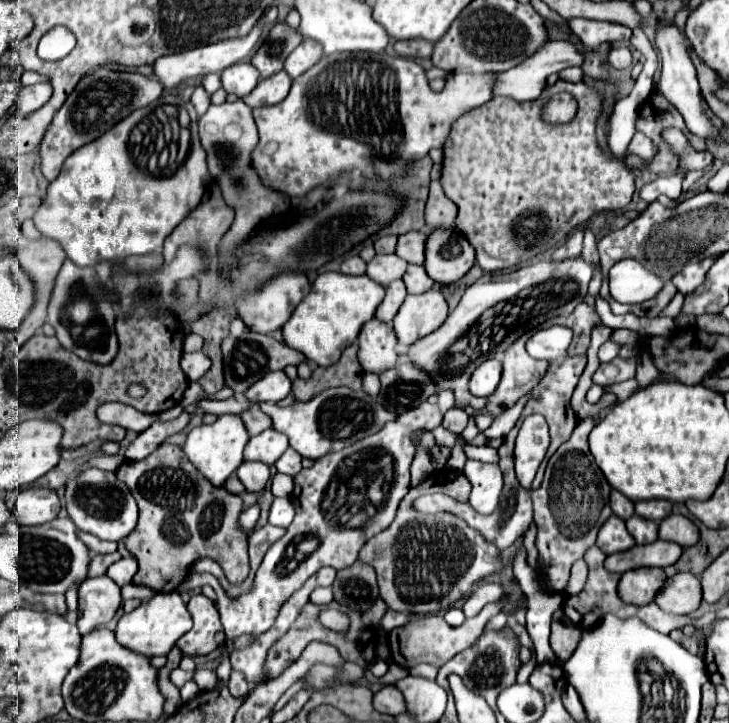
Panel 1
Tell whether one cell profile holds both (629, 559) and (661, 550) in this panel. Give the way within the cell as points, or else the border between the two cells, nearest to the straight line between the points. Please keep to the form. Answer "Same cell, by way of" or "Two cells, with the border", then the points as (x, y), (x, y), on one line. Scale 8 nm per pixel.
Same cell, by way of (645, 560)

